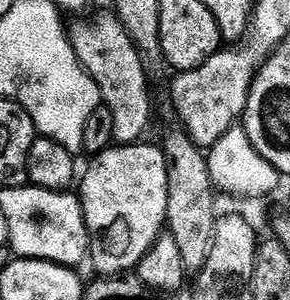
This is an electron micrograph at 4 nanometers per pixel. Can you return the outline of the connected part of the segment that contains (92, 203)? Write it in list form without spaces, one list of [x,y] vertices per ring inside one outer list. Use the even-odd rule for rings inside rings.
[[[148,143],[111,146],[79,181],[78,195],[90,241],[90,264],[100,271],[97,273],[101,277],[119,278],[135,273],[168,223],[168,158],[163,147],[155,148]]]

